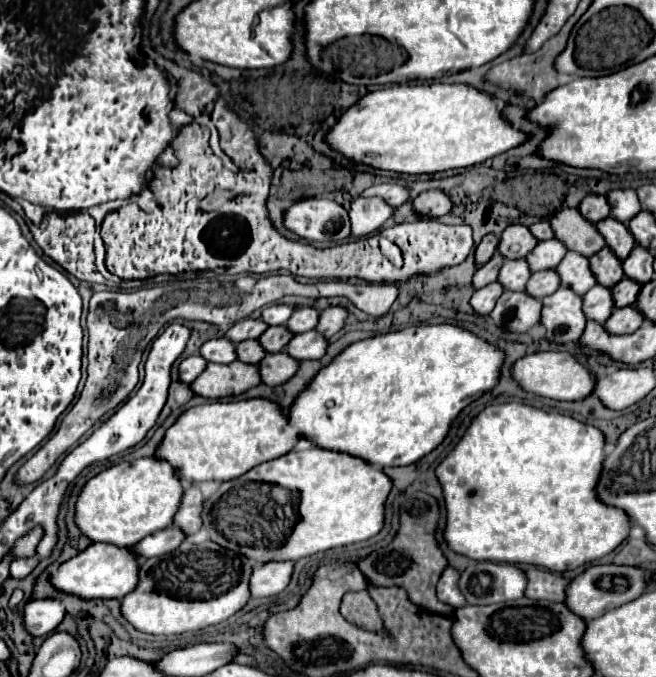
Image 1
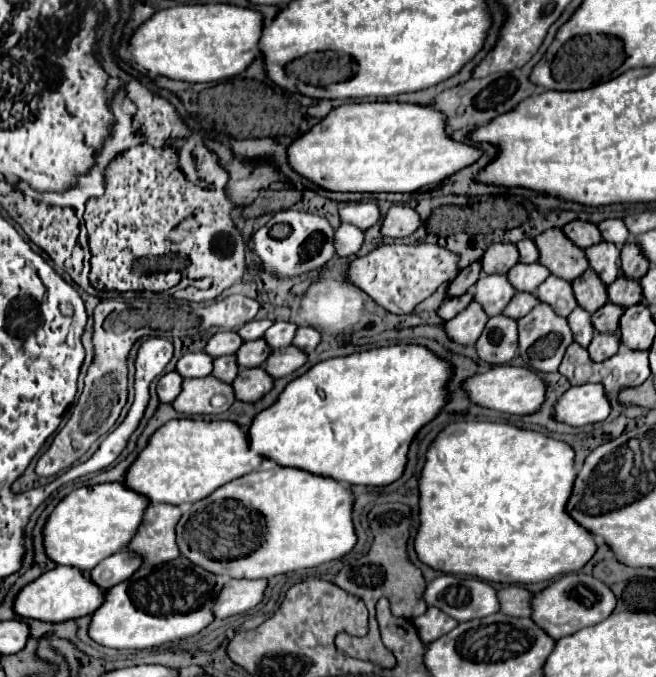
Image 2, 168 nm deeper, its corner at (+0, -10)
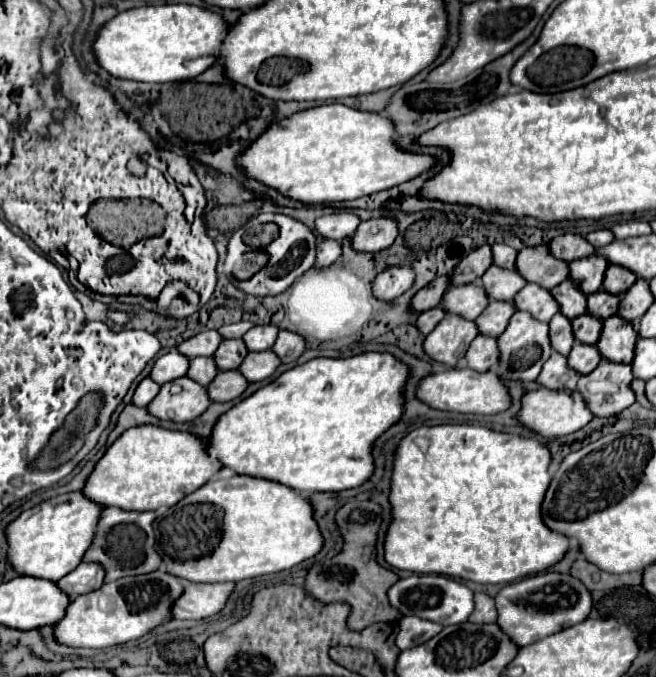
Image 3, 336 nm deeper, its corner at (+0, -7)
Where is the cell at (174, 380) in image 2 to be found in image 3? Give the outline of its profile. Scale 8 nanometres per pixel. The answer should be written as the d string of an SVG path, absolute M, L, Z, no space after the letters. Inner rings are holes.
M145 377L145 379L137 385L137 389L135 389L133 397L131 397L131 403L137 405L137 407L145 407L145 405L157 395L157 391L159 391L159 385L157 385L155 381L151 381L149 377Z

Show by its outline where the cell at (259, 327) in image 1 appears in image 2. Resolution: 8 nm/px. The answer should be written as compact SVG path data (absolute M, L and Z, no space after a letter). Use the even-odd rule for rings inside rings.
M219 330L205 346L205 352L211 354L213 358L225 356L225 354L237 354L237 350L241 348L245 340L241 336L237 336L237 332L231 330Z

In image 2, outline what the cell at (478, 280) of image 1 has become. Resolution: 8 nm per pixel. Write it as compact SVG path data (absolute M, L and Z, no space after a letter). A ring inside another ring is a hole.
M465 292L465 294L459 296L459 298L449 298L449 300L439 308L439 316L445 318L445 320L451 320L451 318L457 316L461 310L465 310L467 304L471 304L471 302L473 302L471 292Z

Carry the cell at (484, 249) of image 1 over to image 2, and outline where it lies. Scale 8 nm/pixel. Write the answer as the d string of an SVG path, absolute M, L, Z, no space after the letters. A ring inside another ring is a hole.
M473 262L467 268L459 270L459 276L449 284L449 296L461 296L465 294L471 286L475 286L475 280L481 274L481 264Z

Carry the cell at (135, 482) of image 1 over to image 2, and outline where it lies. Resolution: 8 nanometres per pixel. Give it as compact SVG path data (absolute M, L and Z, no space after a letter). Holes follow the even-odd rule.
M109 482L109 484L95 484L95 486L81 486L67 494L53 514L47 520L45 526L45 550L47 556L61 564L61 566L77 566L81 570L91 570L95 564L103 562L107 556L121 552L127 548L127 544L133 540L135 532L139 532L139 524L143 522L143 512L149 508L149 498L145 498L139 492L133 492L125 486L125 482Z

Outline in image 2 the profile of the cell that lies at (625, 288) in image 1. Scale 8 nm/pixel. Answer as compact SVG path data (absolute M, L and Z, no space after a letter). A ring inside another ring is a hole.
M607 302L603 308L599 308L599 312L593 312L591 320L595 330L603 332L603 334L613 334L619 328L619 316L623 316L623 308L619 308L617 304Z

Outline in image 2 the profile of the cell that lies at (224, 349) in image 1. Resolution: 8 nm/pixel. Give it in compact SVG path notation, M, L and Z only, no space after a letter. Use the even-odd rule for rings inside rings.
M205 352L197 354L185 354L175 368L181 376L185 378L199 378L199 376L209 376L213 372L213 358L207 356Z

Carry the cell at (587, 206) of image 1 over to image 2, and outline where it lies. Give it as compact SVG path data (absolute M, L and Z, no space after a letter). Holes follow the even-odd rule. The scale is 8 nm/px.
M573 220L563 226L563 232L581 248L589 248L601 240L601 232L593 222L581 222Z

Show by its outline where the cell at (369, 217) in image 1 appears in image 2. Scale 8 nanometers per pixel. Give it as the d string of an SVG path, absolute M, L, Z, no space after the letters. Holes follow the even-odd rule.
M341 224L337 228L335 238L337 238L337 244L335 244L337 254L339 256L351 256L351 254L355 254L361 248L365 232L361 228L351 226L351 224Z

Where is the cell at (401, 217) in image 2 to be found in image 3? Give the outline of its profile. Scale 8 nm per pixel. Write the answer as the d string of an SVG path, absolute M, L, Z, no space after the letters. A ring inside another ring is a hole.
M369 219L359 225L351 237L351 247L361 253L377 253L387 249L397 237L397 223L393 219Z

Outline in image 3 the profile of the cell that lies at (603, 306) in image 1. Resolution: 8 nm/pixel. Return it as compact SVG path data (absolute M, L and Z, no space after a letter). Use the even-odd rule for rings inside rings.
M557 313L551 321L549 321L549 337L551 337L551 349L559 355L569 355L575 337L571 333L571 323L567 317L563 317L561 313Z

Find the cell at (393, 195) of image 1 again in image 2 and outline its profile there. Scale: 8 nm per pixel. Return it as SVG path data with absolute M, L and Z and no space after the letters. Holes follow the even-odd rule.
M355 202L355 204L347 204L345 208L341 208L339 212L341 222L349 222L359 226L361 230L371 228L377 220L381 220L381 208L373 202Z

